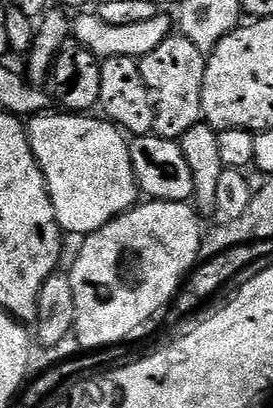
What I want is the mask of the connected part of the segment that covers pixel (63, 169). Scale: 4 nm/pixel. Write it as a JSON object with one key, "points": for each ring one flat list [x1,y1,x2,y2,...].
{"points":[[79,112,55,113,34,115,26,123,27,139,31,141,31,151,47,182,60,231,86,236,140,201,141,191,133,172,131,148,124,131,113,122]]}

